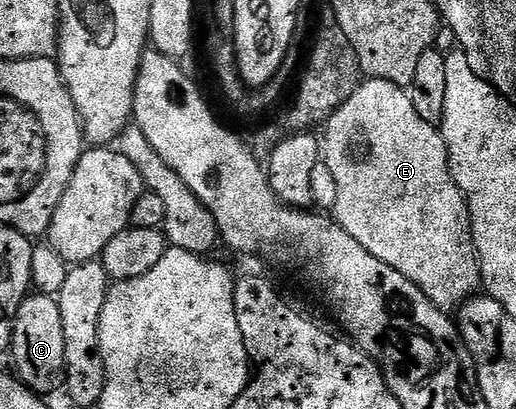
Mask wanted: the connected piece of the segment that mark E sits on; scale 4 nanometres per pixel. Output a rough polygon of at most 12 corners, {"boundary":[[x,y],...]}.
{"boundary":[[410,92],[324,125],[332,219],[437,308],[483,287],[466,196]]}

